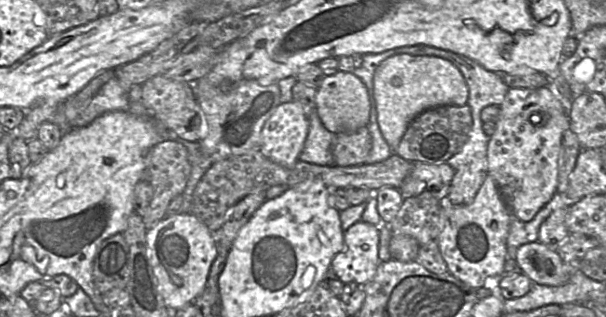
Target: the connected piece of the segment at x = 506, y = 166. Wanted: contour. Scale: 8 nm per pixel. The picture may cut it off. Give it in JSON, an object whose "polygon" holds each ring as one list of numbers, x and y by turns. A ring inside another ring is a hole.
{"polygon":[[548,87,540,88,509,88,505,96,503,103,499,106,500,114,496,121,496,127,493,135,489,137,488,147,487,147,487,156,486,156,486,174,490,175,499,190,499,193,509,209,510,213,523,222,531,221,538,211,543,208,557,192,558,184,558,167,559,167,559,155,560,148,562,143,562,137,565,131,569,128,569,117,566,114,561,103,554,97],[547,116,547,122,544,125,539,125,541,119]]}

